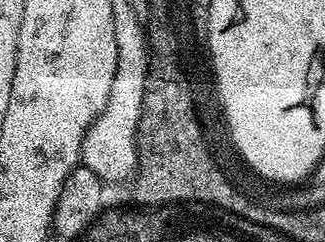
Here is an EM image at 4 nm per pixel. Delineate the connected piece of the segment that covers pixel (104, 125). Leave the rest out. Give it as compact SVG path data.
M123 47L118 50L118 60L120 66L113 78L107 105L94 119L81 146L82 166L91 169L105 183L126 182L136 174L138 168L137 129L142 111L142 95L145 92L145 78L148 75L148 50L143 47Z

